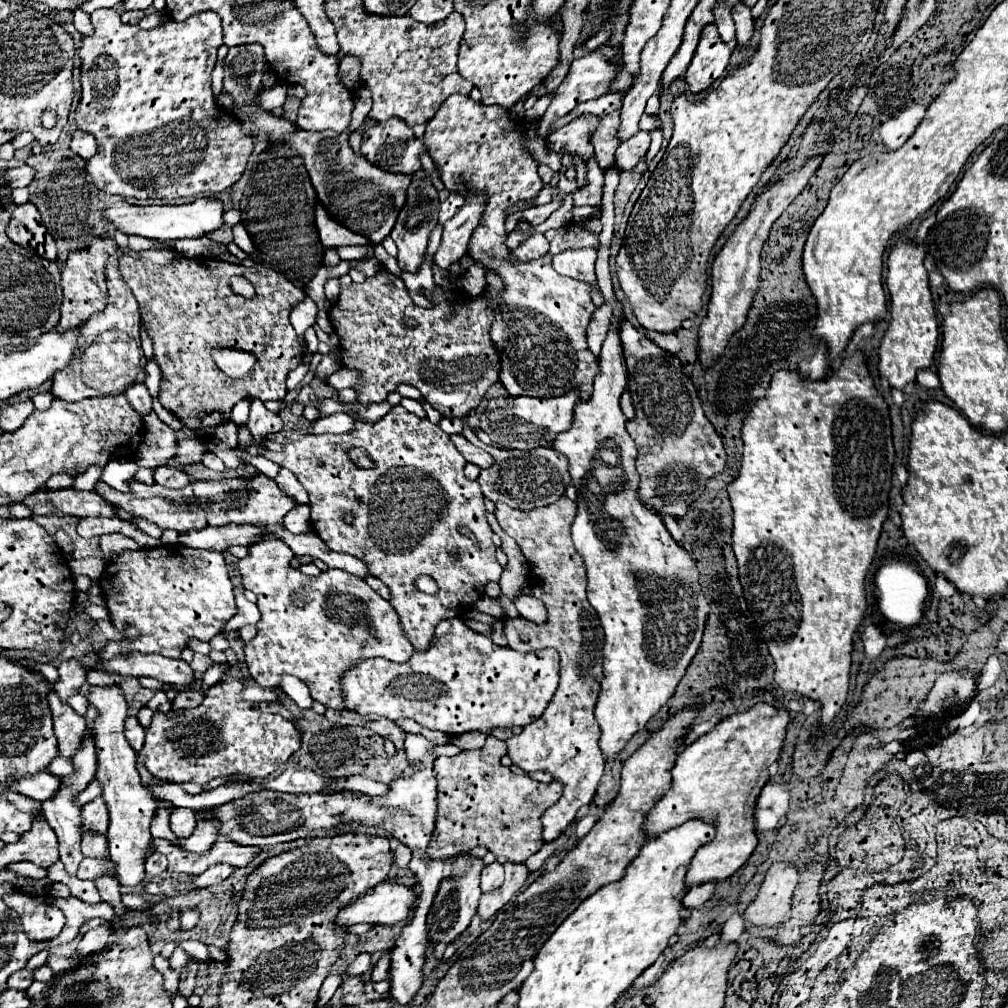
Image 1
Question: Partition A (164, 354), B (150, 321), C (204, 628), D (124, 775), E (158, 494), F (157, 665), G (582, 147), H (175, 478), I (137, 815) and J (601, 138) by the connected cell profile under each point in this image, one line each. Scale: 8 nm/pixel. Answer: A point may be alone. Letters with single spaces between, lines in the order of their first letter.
A B
C
D I
E
F
G
H
J

